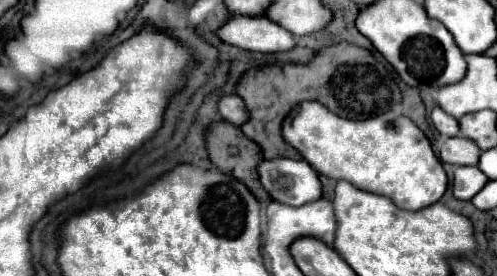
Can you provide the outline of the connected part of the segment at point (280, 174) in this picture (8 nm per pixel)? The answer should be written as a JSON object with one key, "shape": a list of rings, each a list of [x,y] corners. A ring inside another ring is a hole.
{"shape":[[[263,160],[257,170],[261,184],[273,200],[289,206],[303,206],[321,198],[319,176],[305,160]]]}

